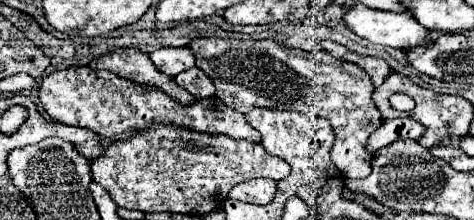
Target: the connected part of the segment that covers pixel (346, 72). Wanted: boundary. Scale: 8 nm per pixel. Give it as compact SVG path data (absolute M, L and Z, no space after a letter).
M193 39L189 47L195 53L197 67L213 79L217 97L225 105L241 113L247 113L253 107L295 111L315 109L315 115L321 115L333 123L335 145L331 149L331 159L335 167L347 179L363 179L371 173L373 153L367 151L365 145L383 119L371 99L375 87L359 65L335 59L327 51L309 53L279 45L275 41Z

